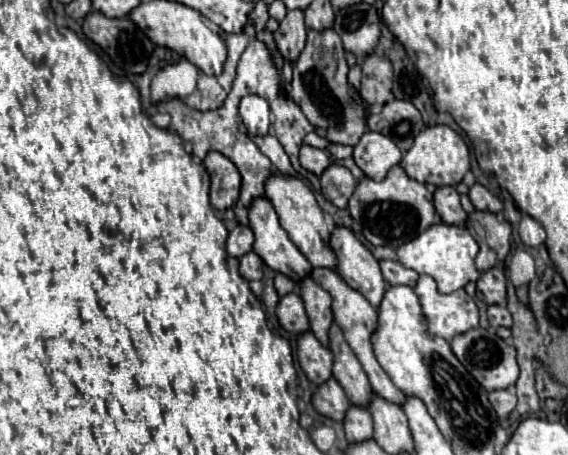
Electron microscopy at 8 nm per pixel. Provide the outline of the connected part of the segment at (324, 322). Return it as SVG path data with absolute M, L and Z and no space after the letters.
M306 278L304 282L300 282L300 290L310 318L310 330L320 340L320 344L328 348L330 346L328 332L330 332L330 326L334 324L332 296L328 296L328 292L320 288L312 278Z

